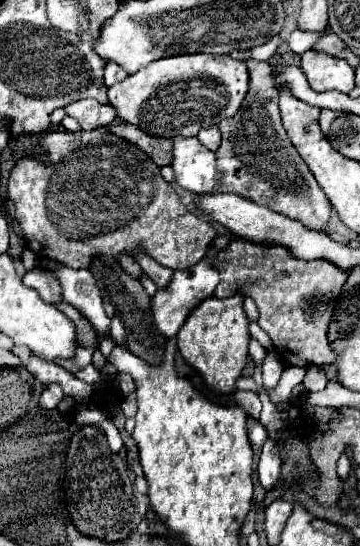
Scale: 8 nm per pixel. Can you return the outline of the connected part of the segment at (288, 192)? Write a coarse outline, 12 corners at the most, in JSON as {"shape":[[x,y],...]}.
{"shape":[[271,63],[219,123],[221,183],[307,229],[331,203],[279,117]]}

